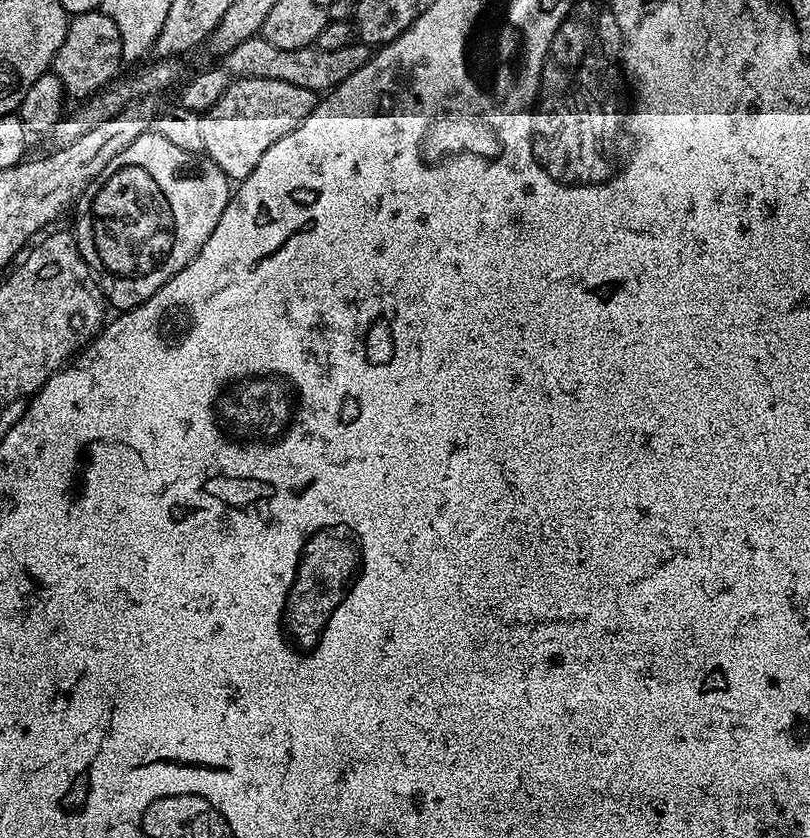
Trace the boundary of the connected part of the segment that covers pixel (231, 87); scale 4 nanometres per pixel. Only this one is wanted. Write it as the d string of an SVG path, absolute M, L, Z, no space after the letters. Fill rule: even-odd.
M249 76L233 79L228 85L226 94L222 94L222 98L218 98L218 102L214 102L214 106L210 106L201 115L203 155L213 160L226 173L229 181L244 180L252 173L254 166L258 166L262 154L266 154L266 150L270 150L270 146L274 146L278 138L290 134L290 130L298 127L316 109L317 103L317 93L302 86L290 86L290 82Z

